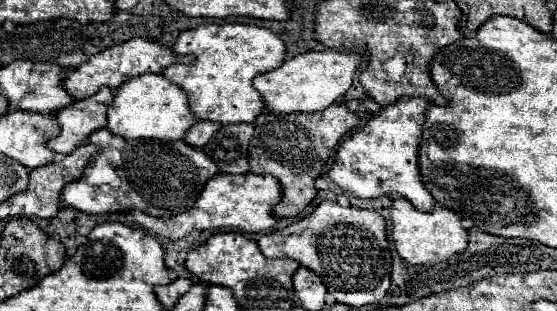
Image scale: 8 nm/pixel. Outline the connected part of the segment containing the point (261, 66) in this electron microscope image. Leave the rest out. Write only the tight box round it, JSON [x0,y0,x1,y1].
[163,23,285,123]

